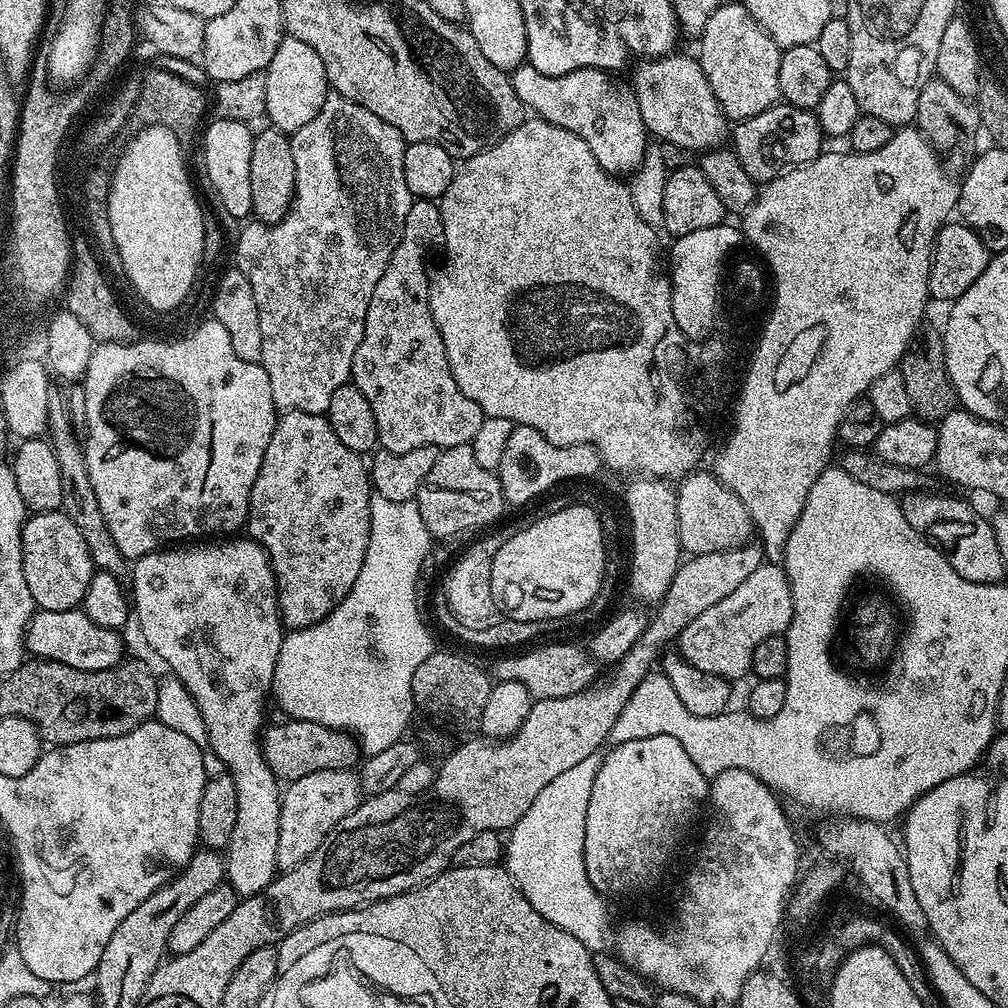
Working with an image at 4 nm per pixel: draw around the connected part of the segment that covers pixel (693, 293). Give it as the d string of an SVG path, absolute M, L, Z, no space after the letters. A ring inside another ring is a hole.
M725 222L718 226L706 226L702 230L690 230L690 234L675 237L672 243L672 309L674 322L678 322L684 336L703 340L713 331L718 319L718 286L722 284L720 265L731 247L740 241L740 230Z

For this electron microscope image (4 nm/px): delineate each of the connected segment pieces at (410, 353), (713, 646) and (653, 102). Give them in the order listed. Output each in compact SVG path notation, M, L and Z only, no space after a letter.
M413 199L402 226L402 238L398 246L394 246L394 254L390 254L390 262L382 278L378 278L378 286L374 286L374 298L370 298L370 306L366 310L364 337L358 350L354 350L351 383L362 390L362 394L366 394L366 402L370 402L370 410L374 410L374 422L378 422L379 447L394 454L406 454L406 450L418 450L418 446L434 446L443 450L471 444L485 417L478 402L474 402L474 398L466 398L466 394L458 390L458 382L454 382L454 374L450 374L450 362L446 358L446 346L442 346L442 334L438 334L438 326L430 314L430 268L424 265L424 248L430 247L435 240L437 243L443 235L439 203Z
M765 562L742 582L742 586L726 594L722 602L714 602L710 610L702 610L702 614L682 630L678 648L684 659L698 666L698 670L736 682L739 676L747 677L751 673L758 642L787 633L793 614L792 587L787 574L779 563Z
M676 55L641 59L636 73L630 77L632 93L638 98L638 110L642 110L644 128L649 137L674 142L674 146L682 146L692 154L719 149L729 139L730 121L710 90L699 59L695 55Z

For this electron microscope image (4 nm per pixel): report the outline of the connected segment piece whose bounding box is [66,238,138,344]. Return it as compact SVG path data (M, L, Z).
M83 238L72 241L72 265L66 287L67 311L72 312L74 318L78 318L82 326L86 326L86 330L90 330L93 341L105 344L127 344L137 339L138 332L132 325L131 318L124 313L123 306L116 301L116 296L112 293L112 288L108 285L108 280L104 277L92 248L93 245Z

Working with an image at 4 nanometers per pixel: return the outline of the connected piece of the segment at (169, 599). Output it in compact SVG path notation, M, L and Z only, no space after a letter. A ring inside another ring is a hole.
M220 538L215 542L188 542L183 546L165 546L155 552L151 552L150 554L146 554L145 556L140 557L139 560L135 561L131 565L130 568L130 576L132 572L132 588L130 584L130 600L134 605L134 620L137 620L140 623L140 632L144 635L144 640L149 644L150 647L153 648L154 651L157 652L158 655L161 656L162 659L168 663L167 671L171 673L171 675L177 676L182 682L182 686L186 686L186 690L190 692L192 697L194 698L194 702L198 706L198 710L202 714L202 722L206 722L206 734L208 735L208 748L215 753L216 757L220 759L221 762L224 763L224 767L226 769L227 775L231 776L232 781L234 782L234 786L238 790L238 818L234 821L234 830L230 834L230 842L228 843L228 847L226 849L226 855L223 857L224 867L226 869L226 880L227 883L231 884L232 889L236 891L236 895L243 898L246 896L253 896L254 894L258 894L261 890L265 888L265 886L276 879L278 875L278 869L276 867L276 863L278 862L278 814L280 813L280 797L282 795L282 784L281 781L276 779L276 775L270 770L270 766L266 762L266 758L264 757L264 750L262 747L262 729L265 727L266 719L264 720L264 703L269 703L270 693L272 690L272 679L274 678L274 666L278 662L278 650L282 646L282 642L284 641L286 635L286 629L280 618L280 602L276 598L276 579L274 578L274 570L272 569L272 563L270 562L270 558L268 557L268 552L264 549L261 544L257 540L253 540L251 538L243 538L244 540L236 540L240 538Z

